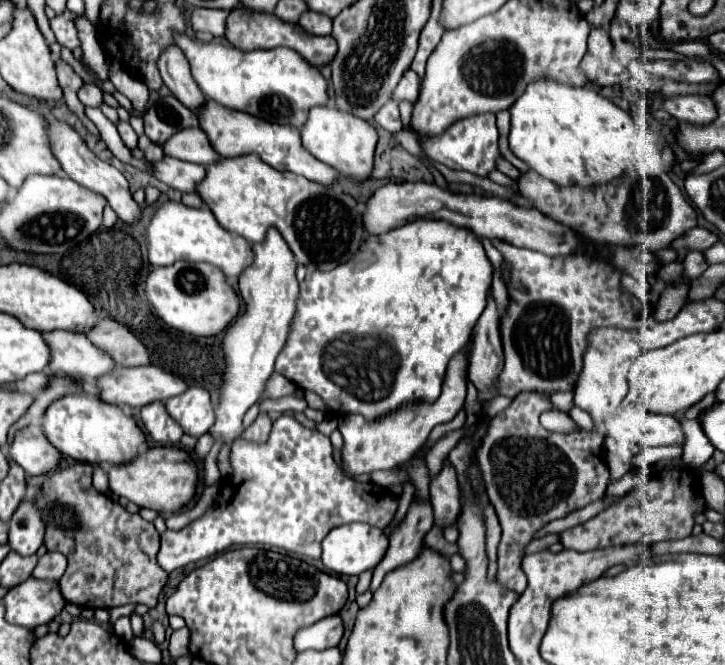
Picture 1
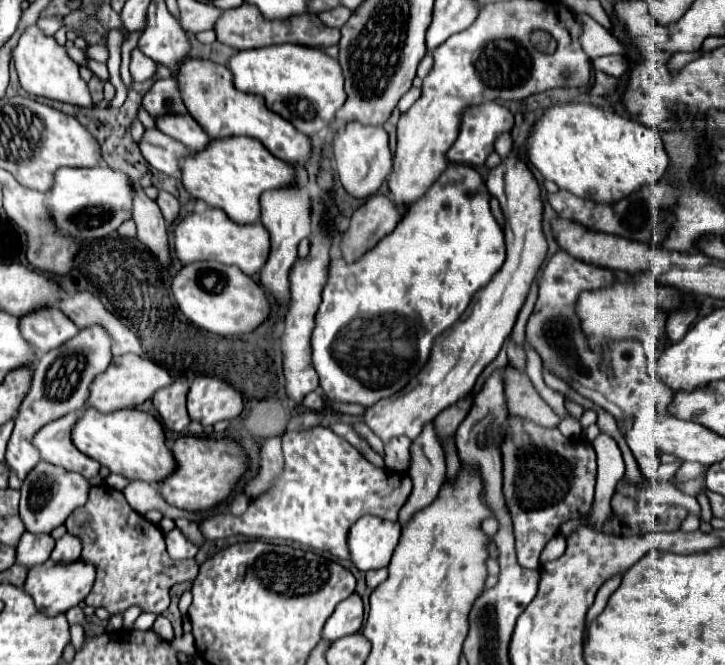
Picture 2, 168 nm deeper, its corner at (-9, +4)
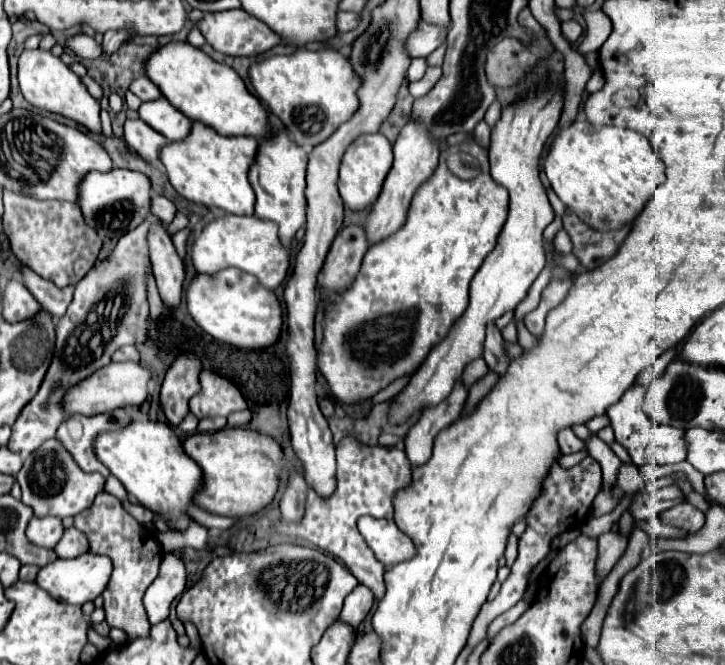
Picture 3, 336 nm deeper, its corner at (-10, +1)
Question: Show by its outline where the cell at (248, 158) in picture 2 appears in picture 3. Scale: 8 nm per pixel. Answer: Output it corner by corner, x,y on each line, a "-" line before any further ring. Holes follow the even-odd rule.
193,123
187,139
163,147
161,161
167,169
171,185
181,197
205,207
217,207
231,215
253,215
255,191
249,181
249,169
255,161
257,147
257,139
223,139
221,135
215,135
211,127
203,127
203,123

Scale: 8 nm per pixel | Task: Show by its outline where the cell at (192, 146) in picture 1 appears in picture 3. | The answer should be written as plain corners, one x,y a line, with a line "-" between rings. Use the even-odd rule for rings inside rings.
167,99
141,103
139,117
169,141
181,141
191,133
191,121

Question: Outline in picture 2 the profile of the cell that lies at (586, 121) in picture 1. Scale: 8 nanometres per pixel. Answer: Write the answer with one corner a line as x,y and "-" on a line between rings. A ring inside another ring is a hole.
572,102
554,104
544,112
544,116
536,122
532,136
528,138
528,156
530,162
540,170
540,174
546,180
552,180
560,190
568,190
580,198
590,198
598,204
612,204
622,200
624,196
630,196
638,188
658,184
670,164
664,144
654,130
610,110

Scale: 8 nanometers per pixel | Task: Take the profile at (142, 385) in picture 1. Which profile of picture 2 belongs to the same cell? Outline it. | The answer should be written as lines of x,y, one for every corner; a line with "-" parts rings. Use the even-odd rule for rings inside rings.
124,354
124,356
112,358
110,368
106,368
106,372
102,372
94,378
94,382
90,384
90,396
86,402
88,402
88,406
96,408
98,412
108,414
114,410
140,406
142,402
150,400
158,388
164,388
170,382
172,382
172,378
168,376
168,372
164,368
160,368
158,364
154,364
152,360
134,356
134,354

